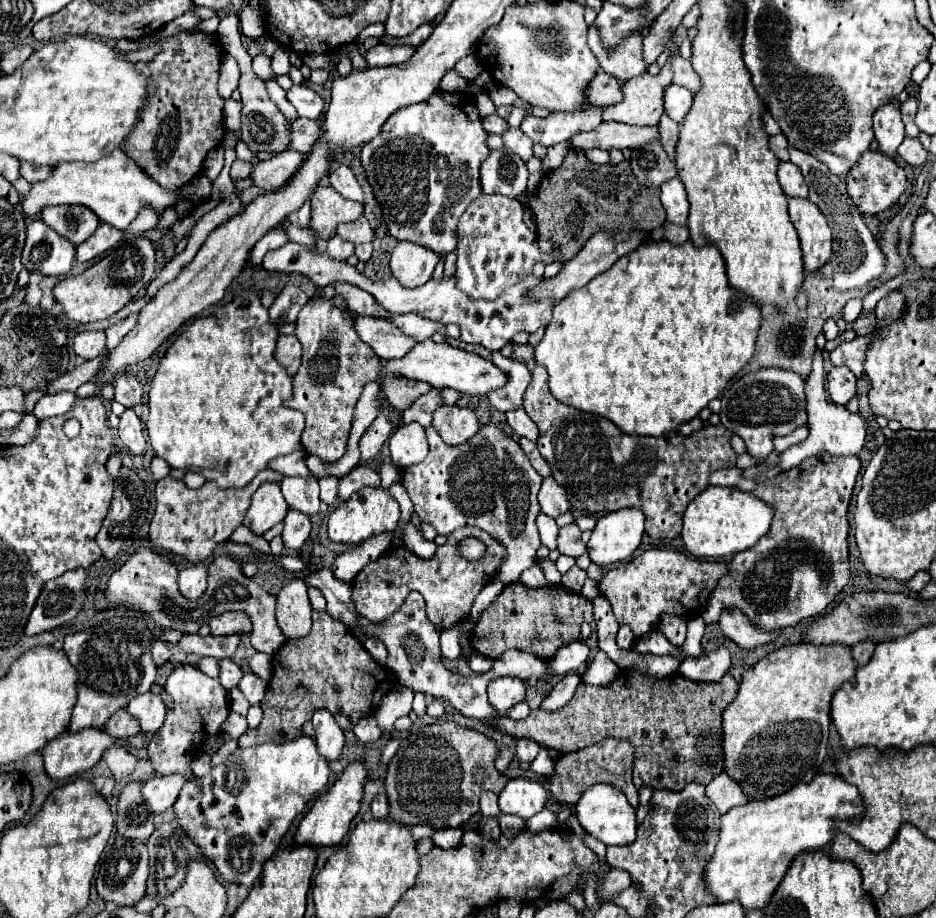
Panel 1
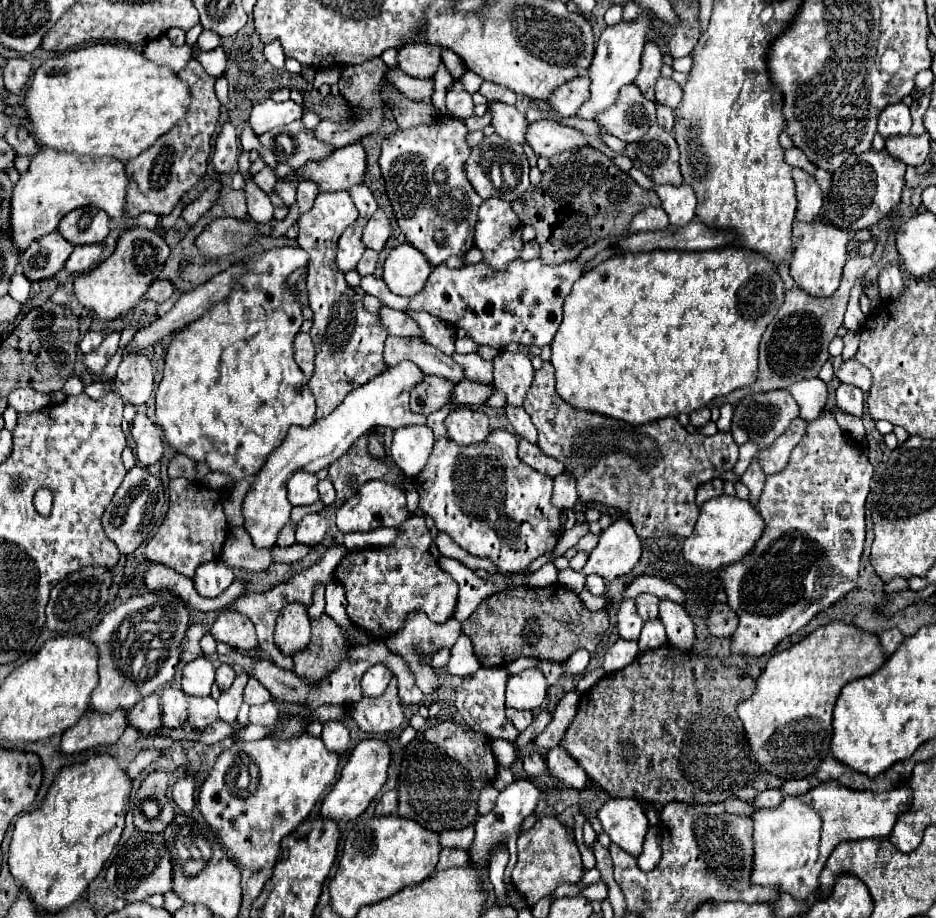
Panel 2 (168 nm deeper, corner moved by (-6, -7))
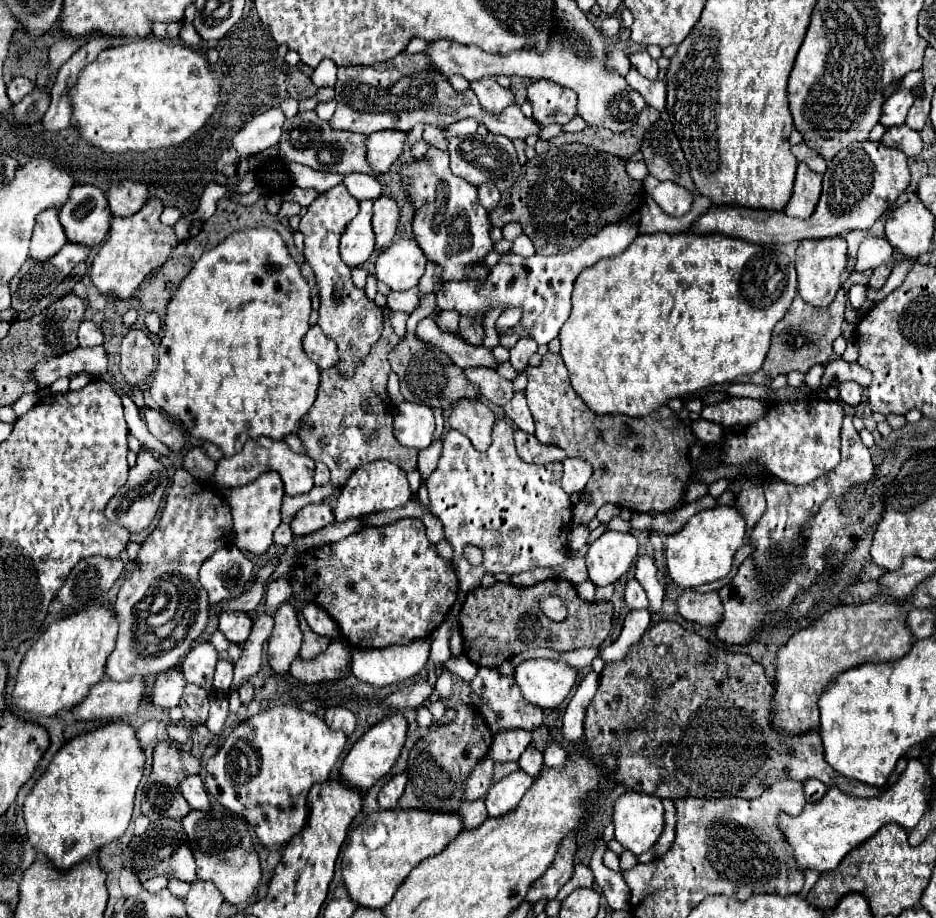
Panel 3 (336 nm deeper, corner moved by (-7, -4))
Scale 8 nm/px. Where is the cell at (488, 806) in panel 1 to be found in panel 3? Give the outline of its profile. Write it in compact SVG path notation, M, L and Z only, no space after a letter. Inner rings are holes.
M486 757L480 765L476 765L476 769L472 771L472 775L466 781L466 799L468 801L478 801L488 795L488 791L494 785L492 769L494 769L494 761L490 757Z

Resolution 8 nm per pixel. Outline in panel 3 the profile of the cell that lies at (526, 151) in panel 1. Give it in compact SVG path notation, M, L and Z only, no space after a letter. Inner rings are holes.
M482 77L478 81L472 81L470 87L476 93L476 97L486 113L502 113L508 105L516 103L514 93L510 89L500 87L494 81L494 77Z

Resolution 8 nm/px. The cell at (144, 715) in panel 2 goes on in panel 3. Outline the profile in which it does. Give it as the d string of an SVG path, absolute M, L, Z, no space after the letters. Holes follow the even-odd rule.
M170 669L162 675L158 675L154 681L154 687L152 687L152 695L150 695L152 705L160 707L160 709L174 709L180 703L184 685L186 685L186 681L184 681L182 673L176 669Z

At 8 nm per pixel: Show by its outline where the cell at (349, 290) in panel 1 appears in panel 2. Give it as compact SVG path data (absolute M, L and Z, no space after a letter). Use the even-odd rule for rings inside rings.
M383 306L379 310L379 316L381 316L383 326L389 330L391 336L405 336L405 338L425 340L421 328L417 326L417 322L413 318L409 318L405 312L397 312L397 310L391 310L391 308Z

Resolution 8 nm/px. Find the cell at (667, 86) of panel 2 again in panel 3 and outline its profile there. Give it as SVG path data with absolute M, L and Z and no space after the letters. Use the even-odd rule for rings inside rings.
M638 51L630 57L630 63L648 79L656 81L658 79L658 63L646 53L646 51Z

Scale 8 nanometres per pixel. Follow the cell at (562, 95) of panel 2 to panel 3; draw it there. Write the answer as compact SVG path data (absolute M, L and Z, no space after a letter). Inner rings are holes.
M540 79L528 87L528 101L534 109L534 119L540 125L566 125L576 115L576 93L554 81Z

